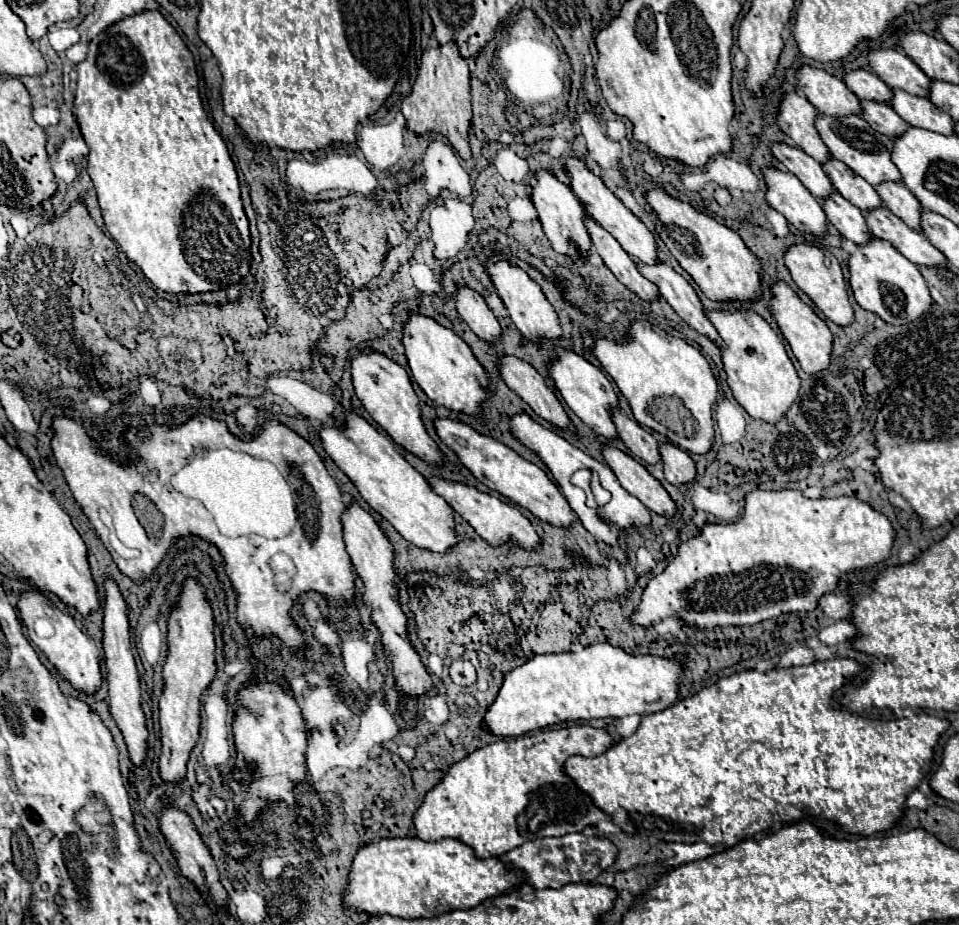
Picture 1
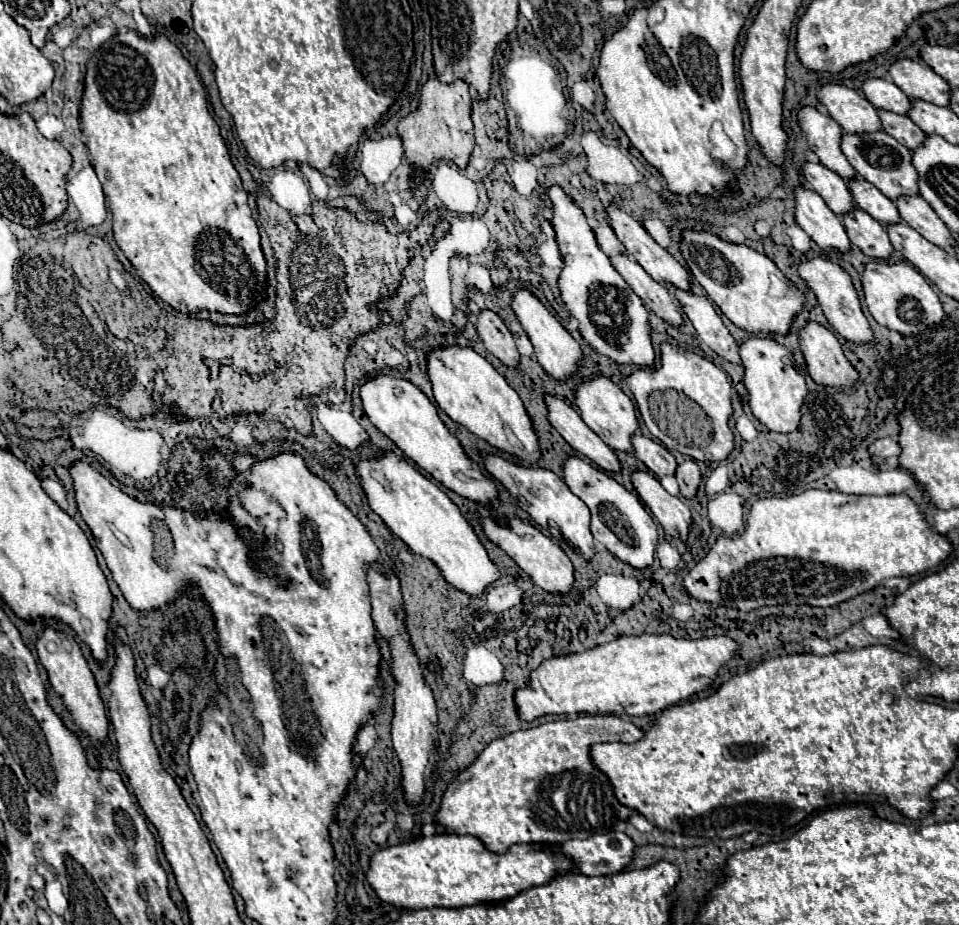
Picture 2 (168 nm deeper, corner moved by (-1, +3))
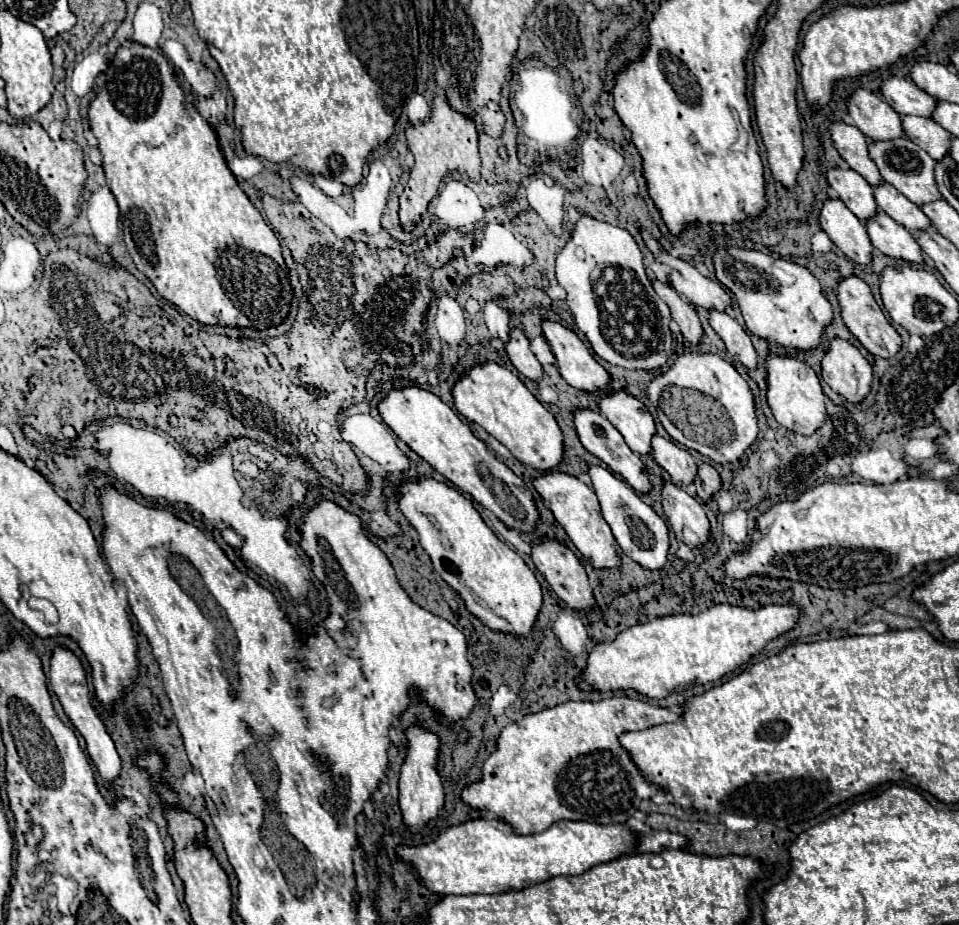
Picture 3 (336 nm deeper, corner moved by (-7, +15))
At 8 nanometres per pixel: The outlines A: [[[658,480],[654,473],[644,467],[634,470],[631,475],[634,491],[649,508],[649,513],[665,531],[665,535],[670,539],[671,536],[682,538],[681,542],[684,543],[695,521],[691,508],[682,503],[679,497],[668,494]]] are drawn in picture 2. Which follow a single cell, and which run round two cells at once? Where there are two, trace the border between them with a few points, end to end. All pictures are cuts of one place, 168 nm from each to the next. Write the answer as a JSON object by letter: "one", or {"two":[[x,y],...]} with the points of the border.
{"A":"one"}

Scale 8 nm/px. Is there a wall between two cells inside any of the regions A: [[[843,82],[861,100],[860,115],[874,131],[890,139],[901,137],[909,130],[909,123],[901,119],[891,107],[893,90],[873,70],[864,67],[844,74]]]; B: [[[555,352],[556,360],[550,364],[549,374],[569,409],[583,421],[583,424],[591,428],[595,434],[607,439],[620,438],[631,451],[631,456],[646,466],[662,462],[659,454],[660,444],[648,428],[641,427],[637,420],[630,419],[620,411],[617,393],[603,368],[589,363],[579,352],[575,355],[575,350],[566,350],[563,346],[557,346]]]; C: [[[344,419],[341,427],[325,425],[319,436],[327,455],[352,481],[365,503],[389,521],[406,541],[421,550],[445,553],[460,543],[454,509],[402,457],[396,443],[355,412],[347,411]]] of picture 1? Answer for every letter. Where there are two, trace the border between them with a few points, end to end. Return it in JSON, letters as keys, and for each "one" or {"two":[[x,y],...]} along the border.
{"A":{"two":[[861,100],[877,100],[889,104]]},"B":{"two":[[618,408],[612,412],[611,419],[619,437]]},"C":"one"}

